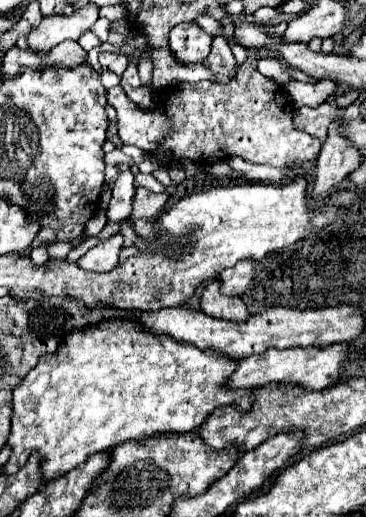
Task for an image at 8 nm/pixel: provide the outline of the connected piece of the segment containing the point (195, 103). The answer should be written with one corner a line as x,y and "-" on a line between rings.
256,49
248,51
246,61
238,69
238,77
230,85
218,83
180,83
172,91
160,95
156,109
144,111
136,103
132,103
120,85
108,89
108,103
118,113
118,137
124,145
136,145
138,149
150,155
166,155
170,163
178,163
182,159
206,163
208,159
228,159
242,157
248,163
266,163
272,167
284,167
288,163
304,163
314,161
320,153
322,141
314,139
308,133
294,129
292,125
292,105
288,97
282,93
282,87
272,79
264,77
256,69
258,53

